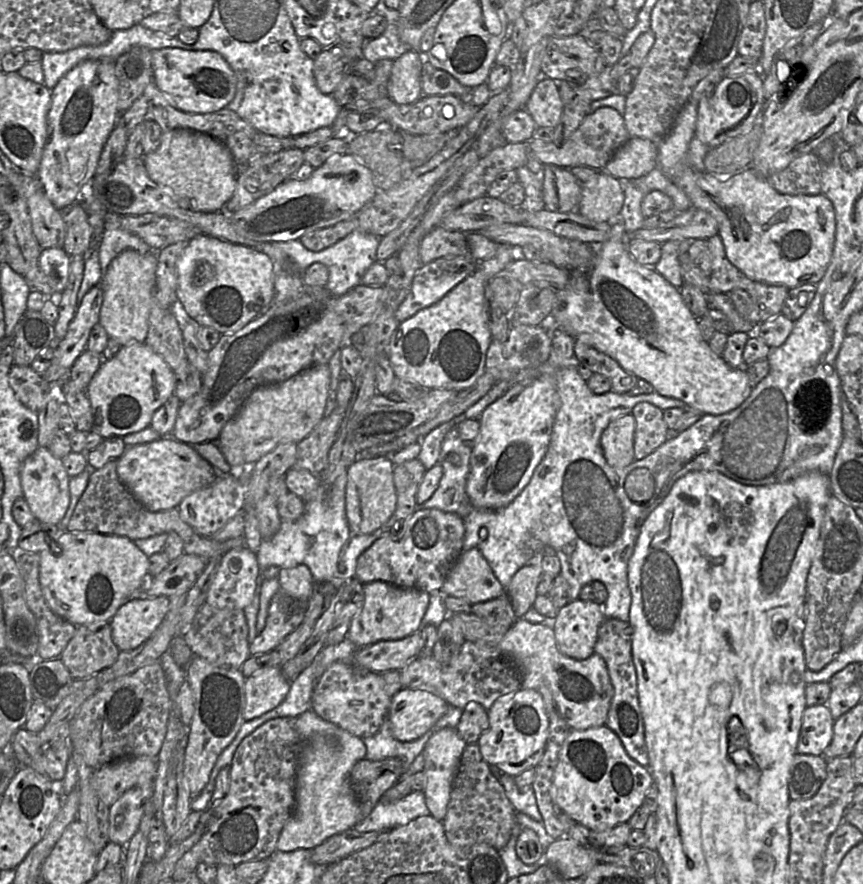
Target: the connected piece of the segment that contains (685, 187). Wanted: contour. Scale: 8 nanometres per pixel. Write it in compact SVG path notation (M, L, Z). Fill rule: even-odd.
M689 100L677 114L666 137L657 145L660 170L682 189L691 206L712 215L718 224L718 235L723 242L728 260L748 278L789 289L804 284L817 284L824 276L832 257L836 231L833 203L823 193L789 195L777 192L770 179L762 177L753 168L746 168L732 176L720 177L706 171L697 171L688 163L688 148L695 137L698 103Z

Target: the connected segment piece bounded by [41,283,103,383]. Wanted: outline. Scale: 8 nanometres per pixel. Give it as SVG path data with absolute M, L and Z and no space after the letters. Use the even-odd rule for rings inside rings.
M100 283L93 286L77 307L65 337L54 350L54 357L43 378L49 383L67 380L77 358L84 352L93 326L99 323L103 302Z

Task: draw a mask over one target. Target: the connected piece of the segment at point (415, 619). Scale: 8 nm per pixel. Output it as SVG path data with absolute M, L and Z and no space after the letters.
M381 581L363 586L362 610L352 619L347 638L358 648L380 641L392 641L420 633L422 621L428 609L430 594L423 590L400 588Z

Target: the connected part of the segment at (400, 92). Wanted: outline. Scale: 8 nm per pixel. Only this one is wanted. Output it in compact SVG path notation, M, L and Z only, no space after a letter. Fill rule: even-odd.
M410 50L393 61L387 93L396 104L412 104L423 96L421 88L423 61L424 57L416 50Z

